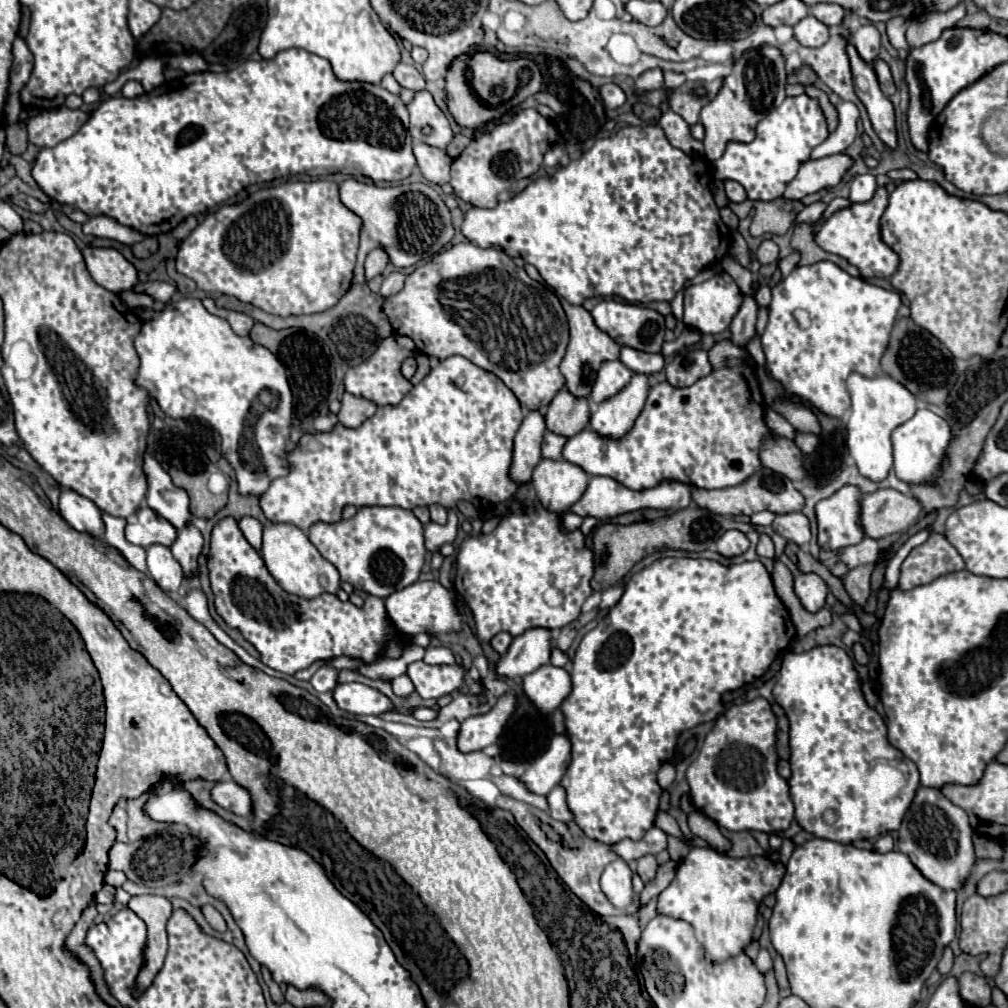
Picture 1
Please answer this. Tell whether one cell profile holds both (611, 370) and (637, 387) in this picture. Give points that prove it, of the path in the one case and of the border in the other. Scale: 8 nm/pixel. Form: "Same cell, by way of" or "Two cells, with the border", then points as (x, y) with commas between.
Two cells, with the border (595, 405), (602, 403), (605, 399), (609, 399), (609, 397), (613, 397), (615, 393), (621, 391), (631, 380), (632, 373)

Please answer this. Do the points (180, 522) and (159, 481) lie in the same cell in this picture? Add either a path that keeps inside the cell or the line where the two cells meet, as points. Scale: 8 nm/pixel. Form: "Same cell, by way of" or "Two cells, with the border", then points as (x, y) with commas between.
Same cell, by way of (152, 492)

